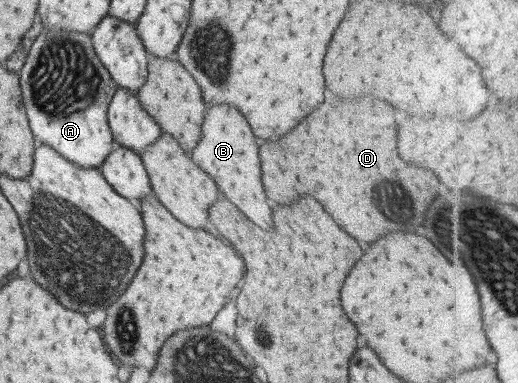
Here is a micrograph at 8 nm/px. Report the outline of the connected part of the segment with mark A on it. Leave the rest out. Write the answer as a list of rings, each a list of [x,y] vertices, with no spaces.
[[[44,29],[30,47],[26,65],[20,71],[20,85],[22,85],[26,113],[30,119],[30,129],[40,143],[50,145],[64,160],[71,161],[84,169],[99,168],[103,165],[116,145],[109,128],[107,111],[118,85],[96,55],[90,34]]]

